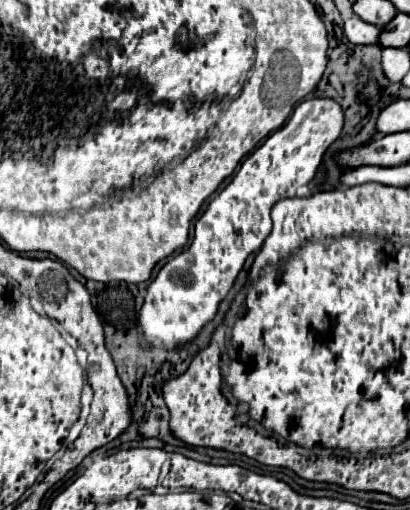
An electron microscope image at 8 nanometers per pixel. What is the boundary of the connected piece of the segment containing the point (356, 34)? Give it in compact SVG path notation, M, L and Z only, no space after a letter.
M356 16L344 22L344 34L352 44L376 44L380 36L380 26L368 24Z

